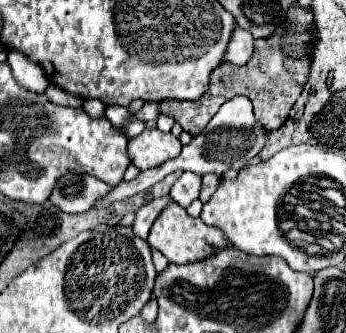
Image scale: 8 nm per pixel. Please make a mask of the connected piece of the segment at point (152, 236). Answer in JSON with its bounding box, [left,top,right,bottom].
[147,202,229,264]

